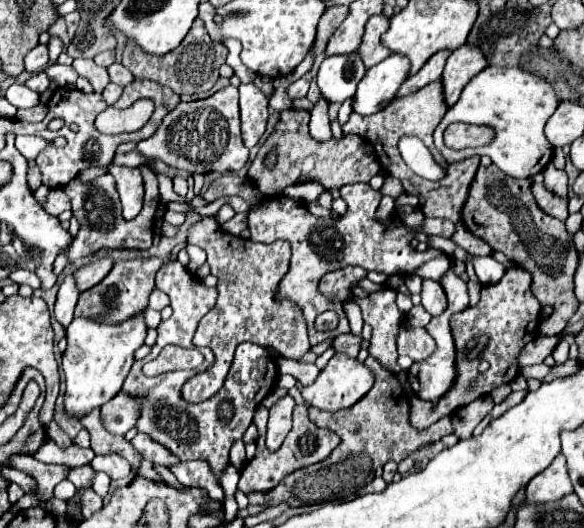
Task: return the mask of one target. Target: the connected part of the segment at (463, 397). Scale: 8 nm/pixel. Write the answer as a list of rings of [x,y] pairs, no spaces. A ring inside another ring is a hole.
[[[509,267],[499,283],[485,285],[481,289],[481,301],[475,307],[467,307],[461,313],[451,317],[451,331],[457,345],[457,365],[455,365],[455,381],[451,389],[436,403],[411,399],[411,425],[415,429],[427,429],[443,415],[451,415],[457,407],[463,407],[475,401],[481,395],[491,393],[495,387],[511,383],[519,369],[515,363],[515,355],[537,337],[539,331],[539,301],[531,295],[531,275],[521,267]],[[489,345],[489,351],[487,351]],[[489,361],[487,371],[479,371],[479,363]],[[477,381],[473,393],[467,393],[467,385]],[[435,408],[435,410],[433,410]]]

